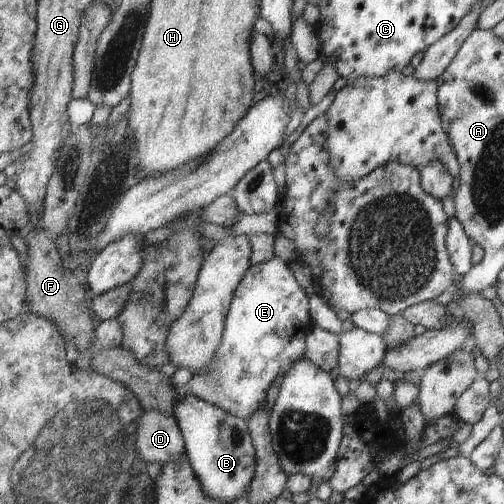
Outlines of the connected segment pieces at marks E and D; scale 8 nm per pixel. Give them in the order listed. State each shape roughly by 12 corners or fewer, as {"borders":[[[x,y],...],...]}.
{"borders":[[[288,263],[250,265],[218,354],[188,390],[235,418],[303,360],[307,296]],[[144,410],[137,428],[141,461],[187,456],[175,416]]]}

